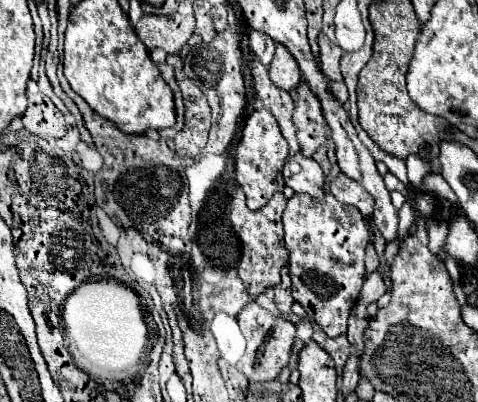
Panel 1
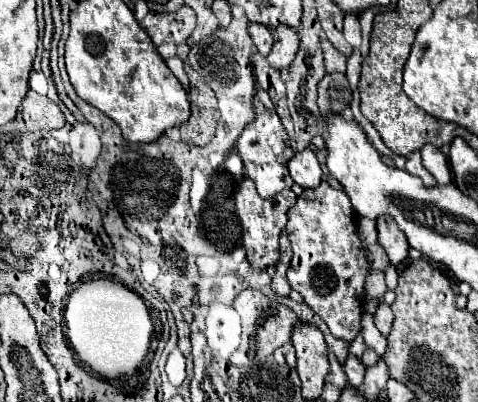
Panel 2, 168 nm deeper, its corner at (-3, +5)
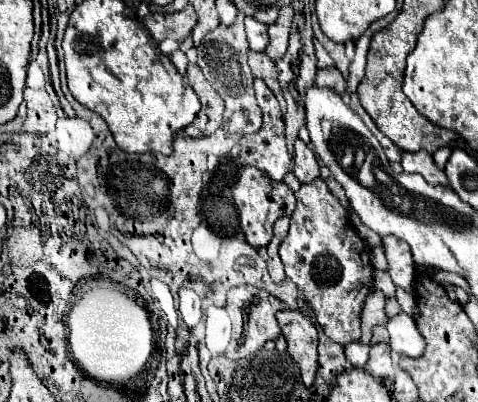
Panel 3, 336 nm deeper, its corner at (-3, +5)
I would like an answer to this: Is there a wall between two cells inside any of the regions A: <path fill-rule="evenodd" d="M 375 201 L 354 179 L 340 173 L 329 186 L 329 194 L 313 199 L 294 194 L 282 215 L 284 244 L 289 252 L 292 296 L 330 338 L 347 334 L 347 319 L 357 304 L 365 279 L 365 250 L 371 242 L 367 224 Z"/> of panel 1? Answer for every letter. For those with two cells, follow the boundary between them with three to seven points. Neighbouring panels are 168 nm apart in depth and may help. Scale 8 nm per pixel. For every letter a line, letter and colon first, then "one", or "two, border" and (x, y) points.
A: two, border (329, 194), (340, 203), (352, 205), (365, 219)

